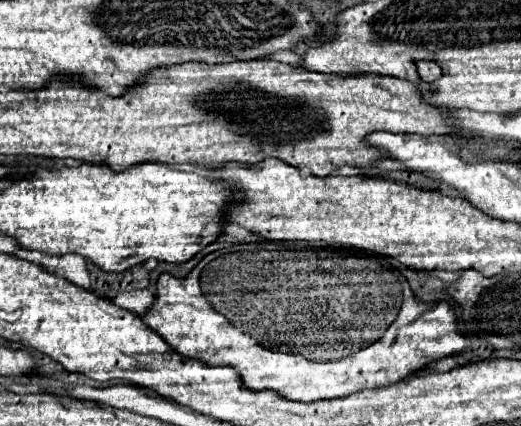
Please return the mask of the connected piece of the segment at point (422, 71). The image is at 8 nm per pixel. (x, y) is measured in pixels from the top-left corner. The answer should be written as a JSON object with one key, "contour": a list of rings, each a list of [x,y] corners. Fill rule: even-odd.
{"contour":[[[420,60],[417,62],[417,72],[418,72],[418,75],[419,75],[419,79],[424,82],[424,83],[427,83],[427,84],[431,84],[431,83],[428,83],[428,82],[425,82],[424,79],[430,75],[433,75],[433,76],[442,76],[442,70],[441,68],[439,67],[439,65],[437,65],[437,63],[435,63],[435,61],[427,61],[427,60]]]}

